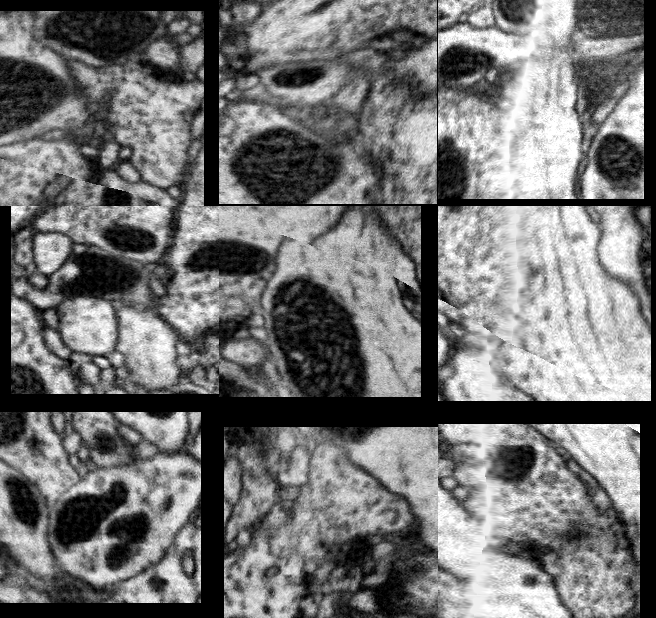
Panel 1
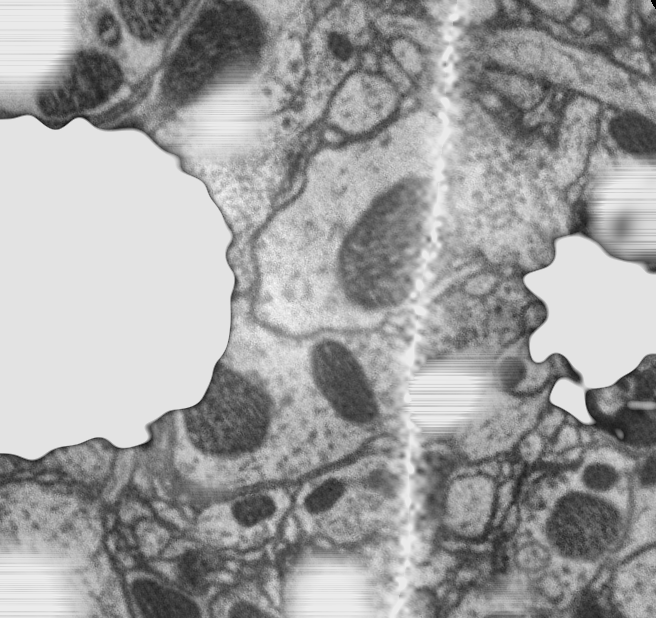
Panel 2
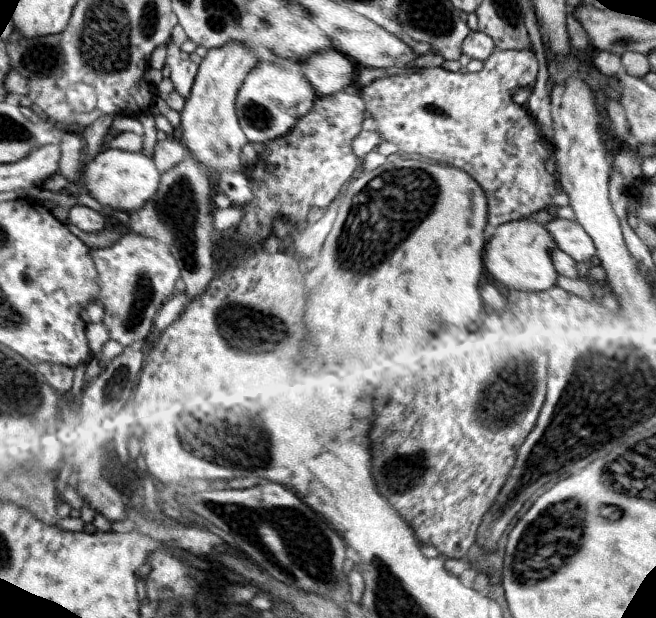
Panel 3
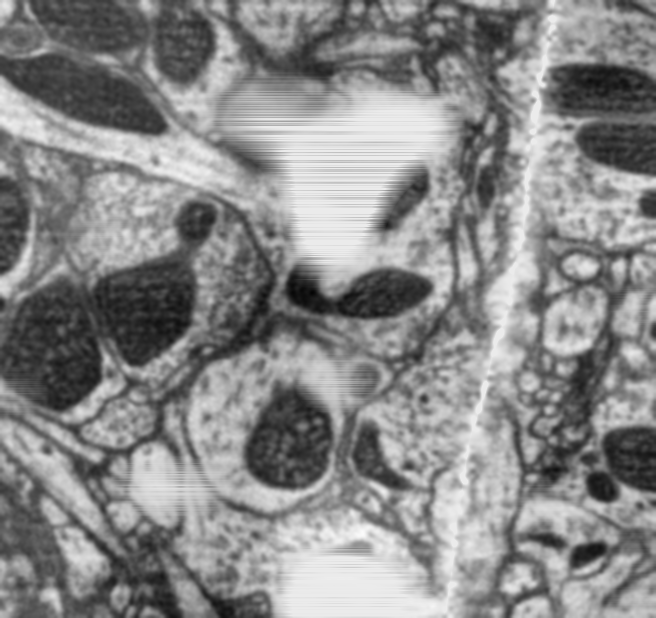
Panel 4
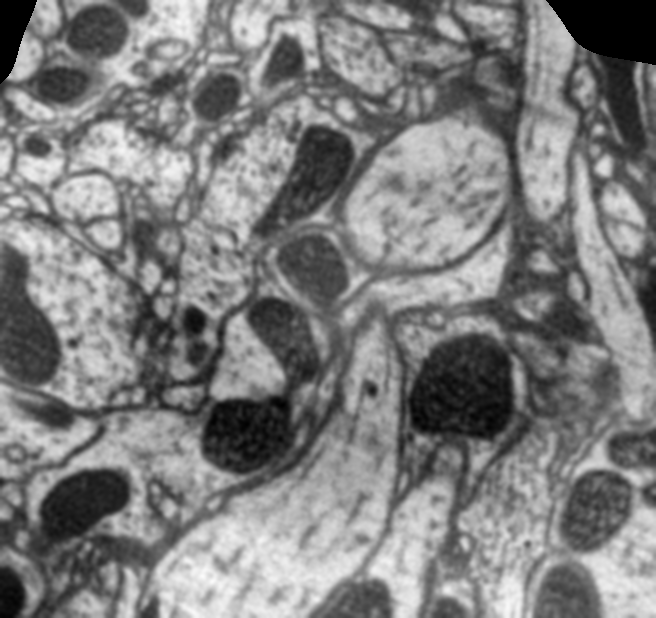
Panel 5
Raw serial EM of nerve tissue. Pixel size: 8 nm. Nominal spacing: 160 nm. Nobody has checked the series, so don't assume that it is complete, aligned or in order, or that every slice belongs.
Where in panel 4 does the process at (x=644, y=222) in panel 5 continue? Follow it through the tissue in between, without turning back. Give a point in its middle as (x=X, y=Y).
(x=125, y=516)

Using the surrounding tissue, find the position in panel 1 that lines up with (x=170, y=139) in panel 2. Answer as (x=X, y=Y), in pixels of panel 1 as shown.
(x=539, y=234)

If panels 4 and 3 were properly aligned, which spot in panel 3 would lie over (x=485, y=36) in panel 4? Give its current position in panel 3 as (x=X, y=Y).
(x=56, y=493)

